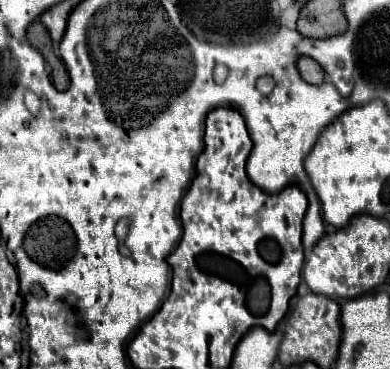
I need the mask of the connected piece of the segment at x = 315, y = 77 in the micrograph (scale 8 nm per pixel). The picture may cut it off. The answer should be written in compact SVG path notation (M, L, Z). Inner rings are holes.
M302 57L298 61L298 71L300 71L302 79L306 79L312 85L324 81L324 69L314 59L310 59L310 57Z

